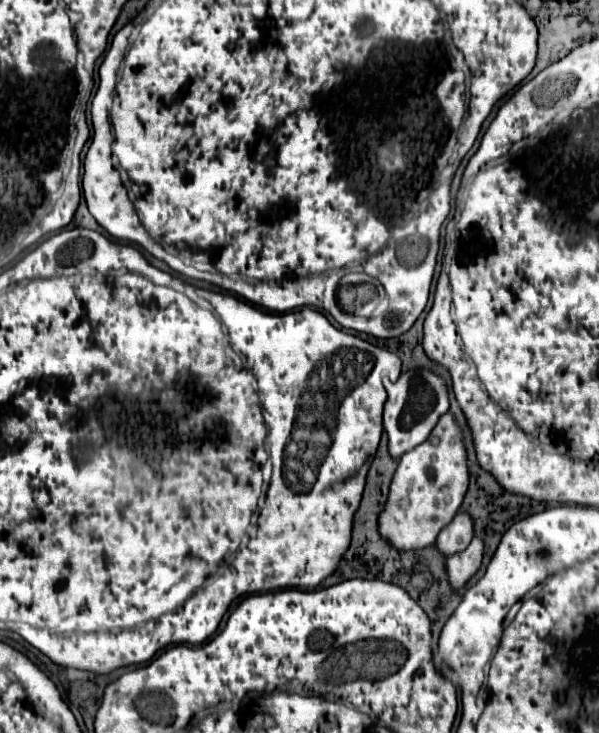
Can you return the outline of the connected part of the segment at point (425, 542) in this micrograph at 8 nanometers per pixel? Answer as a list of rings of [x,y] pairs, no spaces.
[[[446,412],[430,432],[428,440],[400,458],[386,504],[378,516],[380,536],[396,550],[418,550],[432,546],[438,532],[456,516],[466,490],[466,450],[456,420],[450,412]]]

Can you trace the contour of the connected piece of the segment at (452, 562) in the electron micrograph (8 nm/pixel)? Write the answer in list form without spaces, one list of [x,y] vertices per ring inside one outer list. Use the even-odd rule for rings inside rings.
[[[478,536],[472,538],[470,546],[460,552],[454,554],[446,560],[446,574],[448,574],[448,582],[454,590],[460,590],[468,584],[468,580],[480,570],[480,562],[482,562],[482,550],[484,544]]]

